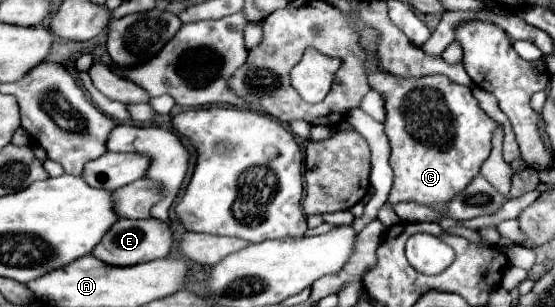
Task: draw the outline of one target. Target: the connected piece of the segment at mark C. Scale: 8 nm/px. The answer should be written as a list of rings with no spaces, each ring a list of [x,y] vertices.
[[[354,27],[354,31],[360,35],[360,45],[366,53],[368,85],[372,91],[378,91],[384,97],[384,107],[386,107],[384,131],[390,141],[390,167],[394,171],[394,185],[392,185],[386,205],[394,207],[396,203],[402,203],[402,201],[414,201],[414,203],[434,207],[434,211],[444,213],[448,199],[454,199],[460,191],[464,191],[464,187],[468,187],[468,183],[480,173],[482,163],[490,155],[492,135],[498,123],[480,109],[470,87],[452,83],[446,75],[400,79],[400,77],[388,75],[388,71],[380,71],[380,67],[376,67],[374,63],[374,53],[376,53],[376,43],[378,43],[376,31],[372,31],[372,27]]]

